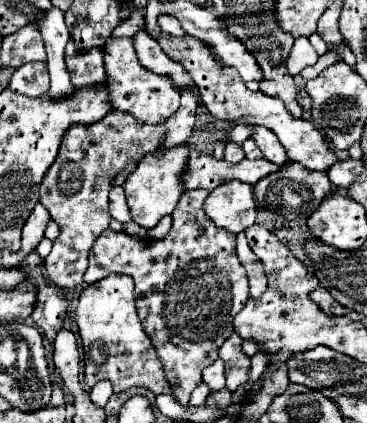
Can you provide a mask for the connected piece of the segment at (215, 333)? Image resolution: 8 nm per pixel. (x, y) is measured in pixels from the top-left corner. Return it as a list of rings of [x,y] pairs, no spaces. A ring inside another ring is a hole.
[[[205,189],[186,190],[182,194],[182,200],[178,202],[178,208],[172,214],[172,220],[174,220],[172,230],[162,240],[124,240],[124,232],[114,232],[114,230],[102,232],[96,238],[94,246],[90,248],[88,268],[84,272],[86,284],[92,284],[92,282],[104,278],[110,272],[128,274],[134,278],[138,316],[142,320],[146,334],[152,338],[156,354],[162,362],[162,370],[164,370],[166,380],[170,382],[170,388],[172,388],[172,398],[180,406],[188,406],[190,392],[202,380],[202,370],[218,358],[218,348],[222,346],[222,340],[226,340],[226,336],[230,336],[230,332],[234,330],[234,326],[232,326],[234,316],[242,310],[242,304],[246,304],[246,300],[250,298],[248,296],[248,278],[244,272],[238,272],[238,270],[236,270],[238,276],[236,274],[206,276],[206,282],[170,282],[176,278],[176,274],[186,272],[188,264],[194,260],[214,258],[214,260],[218,260],[222,272],[226,272],[224,270],[226,264],[234,264],[234,260],[236,260],[236,234],[226,232],[224,228],[216,228],[212,224],[212,220],[208,220],[204,210],[202,210],[202,200],[209,193],[210,191]]]

